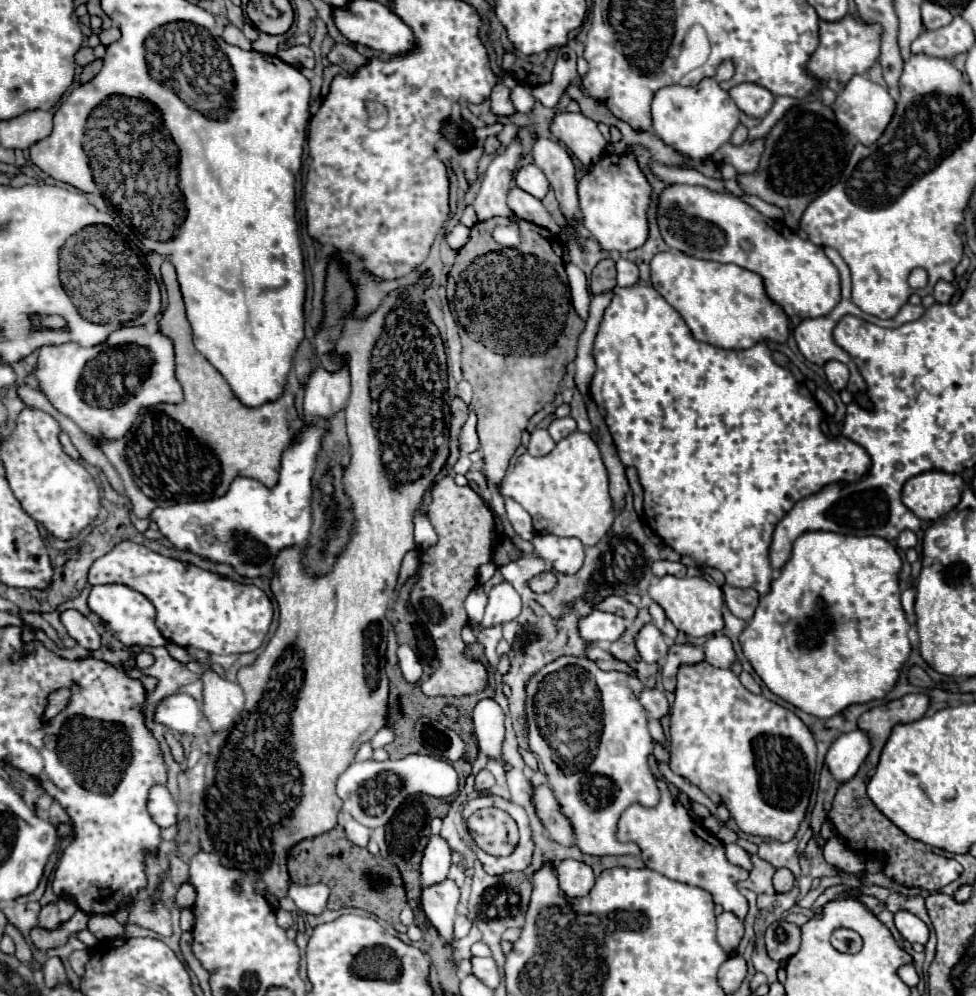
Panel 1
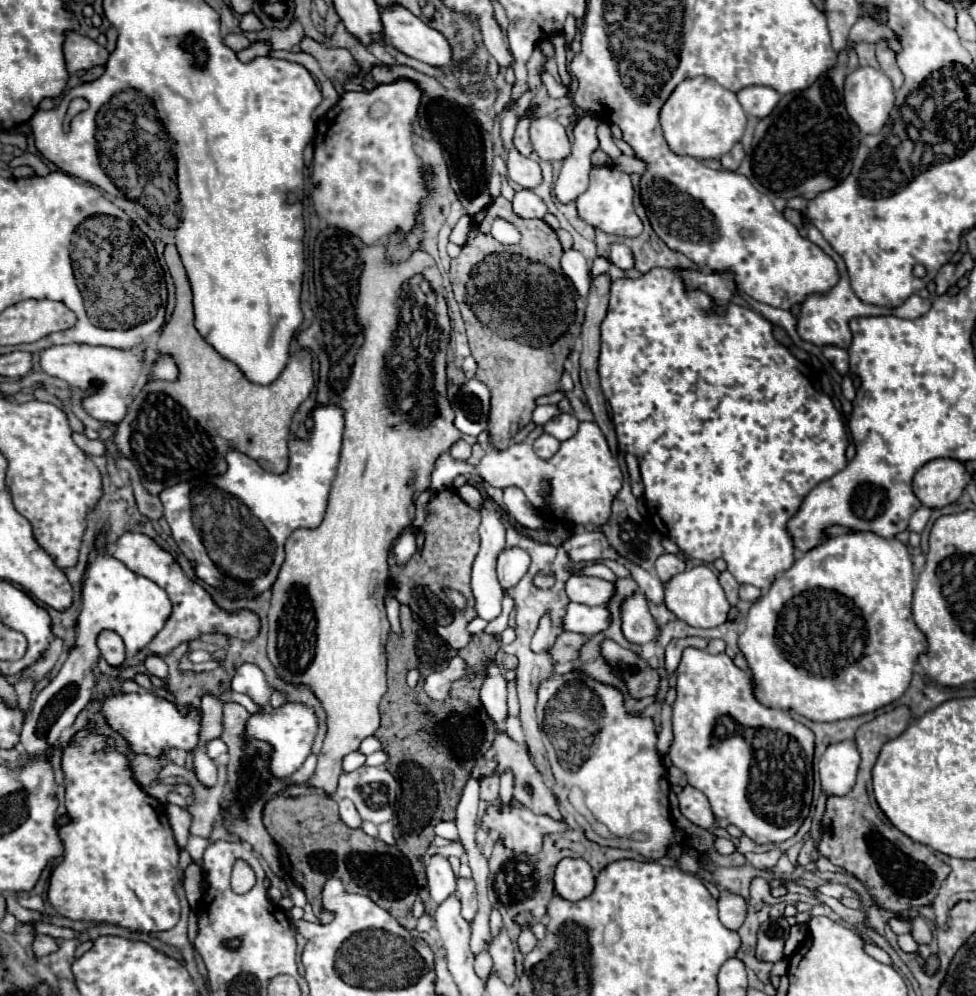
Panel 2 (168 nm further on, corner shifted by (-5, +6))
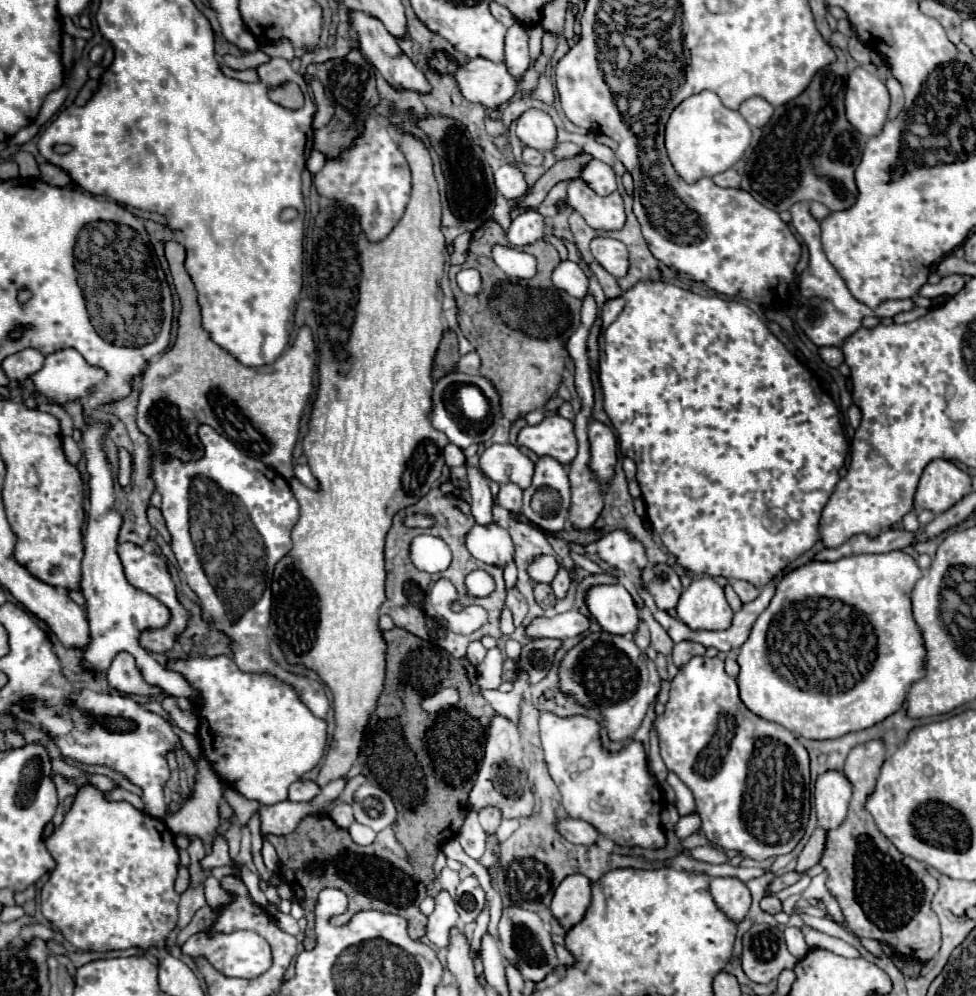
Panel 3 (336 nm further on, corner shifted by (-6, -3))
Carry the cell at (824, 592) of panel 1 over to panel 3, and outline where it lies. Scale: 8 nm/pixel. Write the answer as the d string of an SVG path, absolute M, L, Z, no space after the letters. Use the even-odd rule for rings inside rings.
M890 551L890 553L880 553L880 555L850 555L850 557L842 557L842 559L834 561L834 563L810 561L806 565L794 569L790 575L786 575L780 581L770 605L754 621L748 639L740 647L740 653L738 653L738 659L736 659L738 665L740 665L740 673L736 677L736 683L738 683L738 689L740 689L742 703L752 713L756 713L758 717L762 717L766 721L778 723L778 725L786 727L788 731L792 731L792 733L796 733L800 737L818 739L818 741L836 739L836 737L842 737L842 735L852 733L852 731L868 729L868 727L876 725L878 721L886 719L890 713L896 713L904 705L904 697L906 697L906 691L910 689L910 685L924 677L926 649L924 649L922 631L914 621L912 605L910 605L910 593L912 593L912 589L914 589L914 585L916 585L916 581L920 577L922 577L922 569L904 551ZM820 597L838 599L842 603L820 603Z

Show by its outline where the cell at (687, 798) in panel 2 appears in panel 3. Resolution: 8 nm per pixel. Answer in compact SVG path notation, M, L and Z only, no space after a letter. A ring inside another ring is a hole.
M686 815L676 825L676 835L680 841L684 841L688 835L696 833L700 829L700 817L698 815Z

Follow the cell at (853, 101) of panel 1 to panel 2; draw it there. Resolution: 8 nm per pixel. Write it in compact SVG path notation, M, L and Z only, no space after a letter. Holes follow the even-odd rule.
M857 68L845 78L845 108L863 134L877 134L893 110L891 80L875 68Z

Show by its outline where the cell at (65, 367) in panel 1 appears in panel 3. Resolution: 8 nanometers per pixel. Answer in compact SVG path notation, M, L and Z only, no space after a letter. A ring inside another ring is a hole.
M62 349L46 357L44 367L30 379L36 393L54 399L58 405L82 399L84 389L92 389L102 381L104 373L84 361L74 349Z

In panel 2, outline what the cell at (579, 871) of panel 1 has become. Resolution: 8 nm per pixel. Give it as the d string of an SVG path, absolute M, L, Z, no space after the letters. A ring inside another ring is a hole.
M565 858L555 870L555 890L567 900L587 898L595 890L595 876L583 858Z

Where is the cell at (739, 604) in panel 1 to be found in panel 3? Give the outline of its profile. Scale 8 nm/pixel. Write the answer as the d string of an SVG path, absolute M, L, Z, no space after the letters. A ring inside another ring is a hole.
M732 579L730 581L730 585L734 587L734 591L738 593L738 597L740 597L740 601L742 603L748 603L748 601L754 601L756 597L758 597L758 589L752 585L752 583L748 583L748 581L736 581L736 579Z

